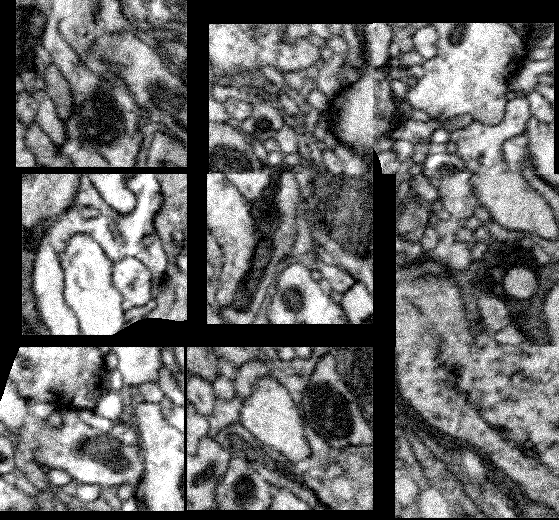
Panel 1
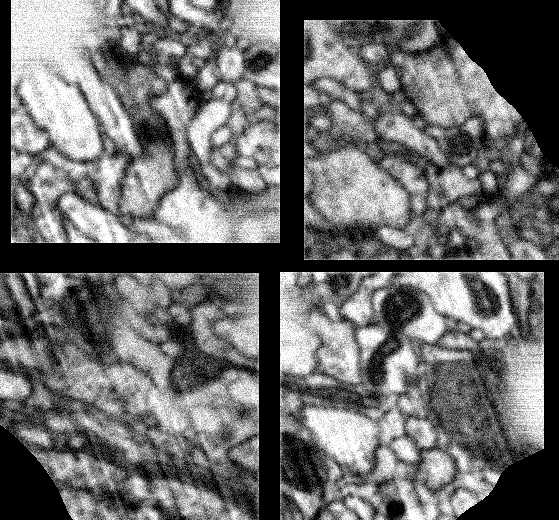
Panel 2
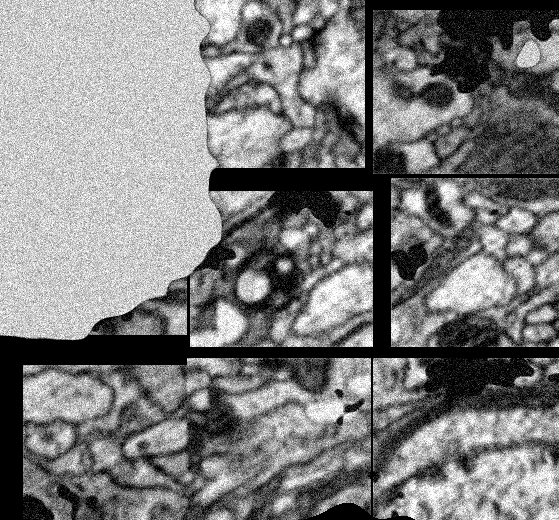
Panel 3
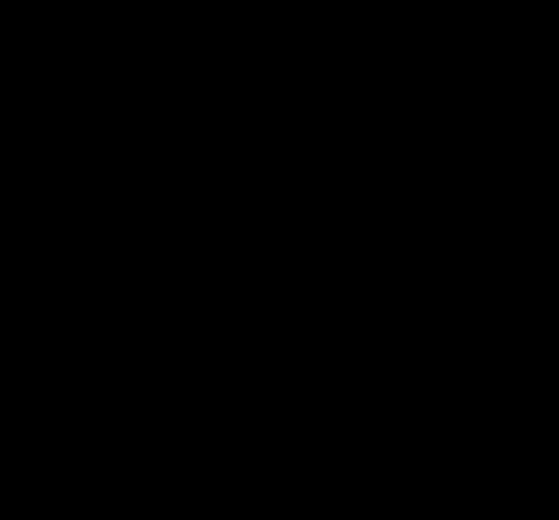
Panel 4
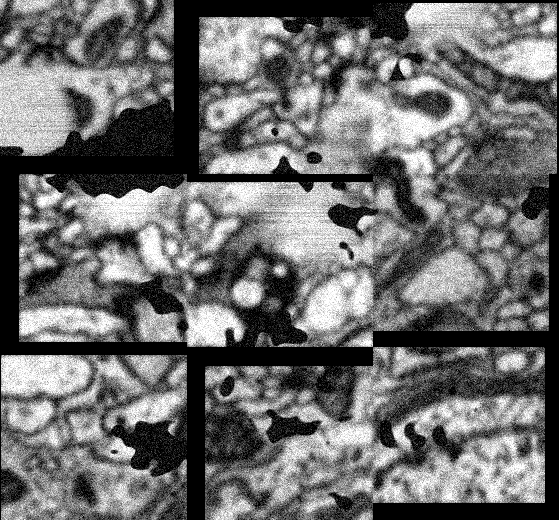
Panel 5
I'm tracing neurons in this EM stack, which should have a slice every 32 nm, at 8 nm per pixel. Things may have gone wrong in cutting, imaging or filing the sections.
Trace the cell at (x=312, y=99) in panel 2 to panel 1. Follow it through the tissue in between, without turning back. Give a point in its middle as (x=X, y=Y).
(x=238, y=109)

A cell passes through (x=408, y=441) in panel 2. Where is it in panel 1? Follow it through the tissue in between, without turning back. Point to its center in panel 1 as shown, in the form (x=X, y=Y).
(x=223, y=388)

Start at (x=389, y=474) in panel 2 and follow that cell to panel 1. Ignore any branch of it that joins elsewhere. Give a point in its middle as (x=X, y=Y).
(x=251, y=371)

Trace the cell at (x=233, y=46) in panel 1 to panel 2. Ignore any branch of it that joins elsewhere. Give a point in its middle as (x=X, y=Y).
(x=350, y=190)

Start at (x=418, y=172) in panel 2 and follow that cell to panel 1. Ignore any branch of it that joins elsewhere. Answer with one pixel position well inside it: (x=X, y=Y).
(x=521, y=166)

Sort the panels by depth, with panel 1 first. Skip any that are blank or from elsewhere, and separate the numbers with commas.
1, 3, 5, 2

